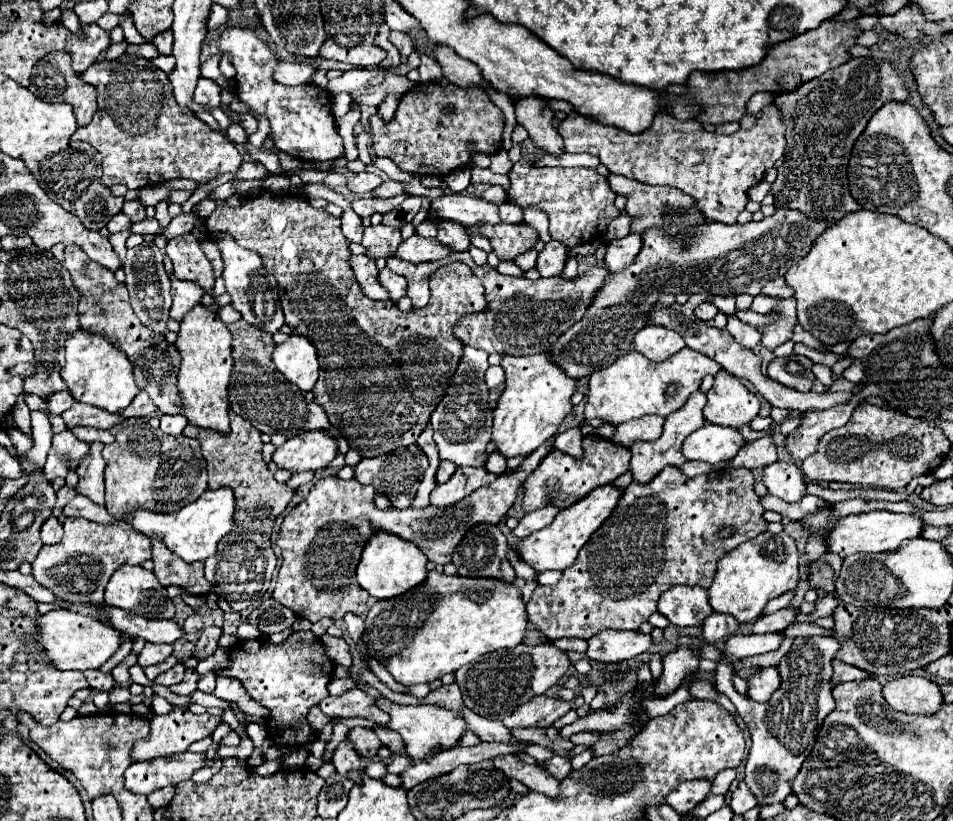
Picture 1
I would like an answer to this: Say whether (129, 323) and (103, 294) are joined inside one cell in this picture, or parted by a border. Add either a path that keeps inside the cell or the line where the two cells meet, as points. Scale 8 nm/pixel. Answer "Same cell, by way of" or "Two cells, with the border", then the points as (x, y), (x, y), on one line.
Same cell, by way of (112, 310)

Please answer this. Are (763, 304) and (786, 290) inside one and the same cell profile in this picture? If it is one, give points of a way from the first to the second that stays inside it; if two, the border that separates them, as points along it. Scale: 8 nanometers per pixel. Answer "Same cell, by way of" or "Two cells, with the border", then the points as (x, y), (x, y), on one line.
Two cells, with the border (761, 293), (765, 296), (774, 296), (782, 299)

